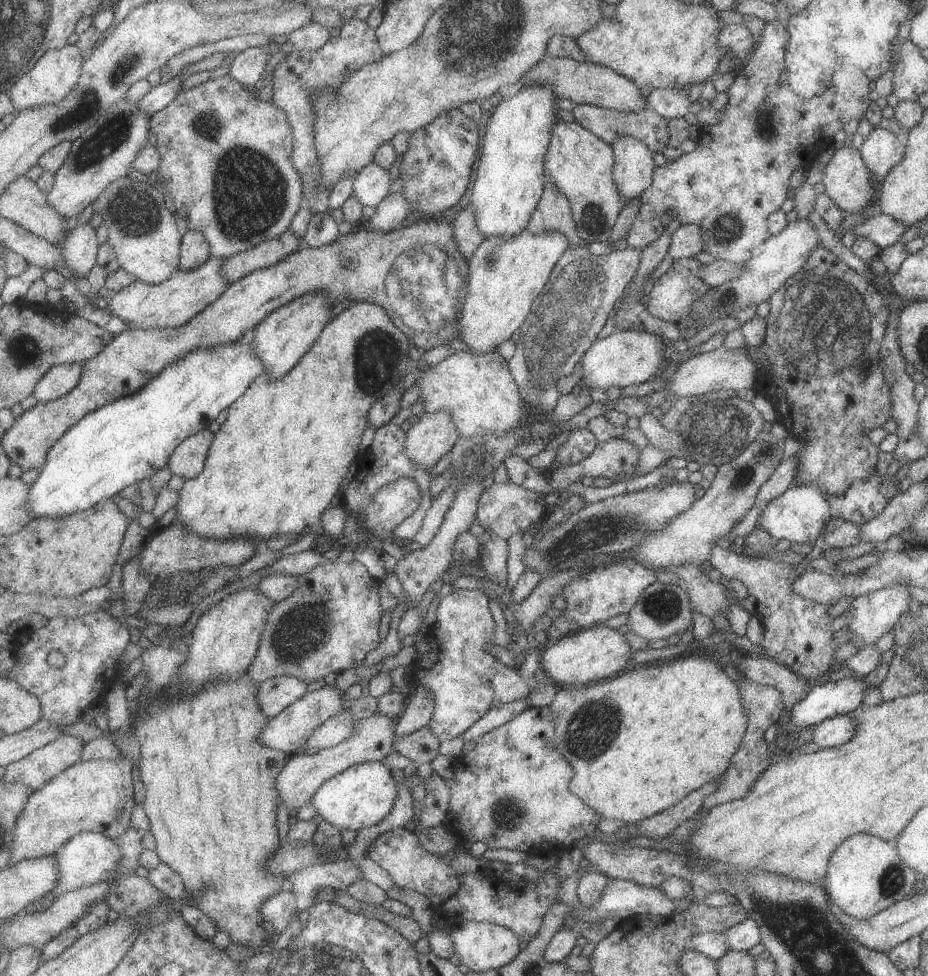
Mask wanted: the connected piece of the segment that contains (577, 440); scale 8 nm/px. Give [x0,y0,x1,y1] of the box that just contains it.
[554,429,598,468]

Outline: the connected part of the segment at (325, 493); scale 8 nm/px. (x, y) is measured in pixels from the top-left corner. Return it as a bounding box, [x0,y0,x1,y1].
[174,303,415,541]

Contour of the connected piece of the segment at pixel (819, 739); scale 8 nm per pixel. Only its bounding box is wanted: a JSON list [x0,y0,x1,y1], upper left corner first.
[813,715,856,749]

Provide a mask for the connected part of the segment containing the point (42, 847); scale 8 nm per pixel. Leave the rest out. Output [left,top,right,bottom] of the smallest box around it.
[11,756,137,862]

